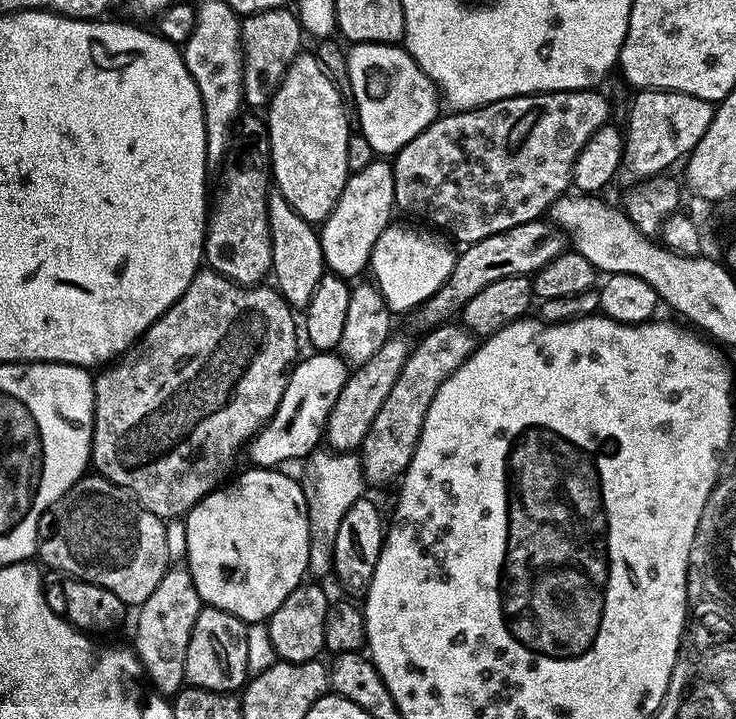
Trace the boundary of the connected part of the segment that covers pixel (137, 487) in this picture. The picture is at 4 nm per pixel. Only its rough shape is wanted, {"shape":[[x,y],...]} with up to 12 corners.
{"shape":[[197,271],[94,380],[91,467],[165,522],[278,410],[298,320]]}

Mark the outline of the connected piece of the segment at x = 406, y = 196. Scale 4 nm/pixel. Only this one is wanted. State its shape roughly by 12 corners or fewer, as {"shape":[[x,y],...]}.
{"shape":[[596,90],[441,115],[391,161],[395,207],[464,246],[539,219]]}

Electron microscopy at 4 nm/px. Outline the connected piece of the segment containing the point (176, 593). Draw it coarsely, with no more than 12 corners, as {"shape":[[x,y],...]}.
{"shape":[[169,567],[139,605],[143,675],[171,698],[185,687],[186,646],[200,595]]}

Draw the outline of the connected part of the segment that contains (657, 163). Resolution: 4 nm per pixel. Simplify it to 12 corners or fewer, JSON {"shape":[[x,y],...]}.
{"shape":[[640,90],[626,127],[639,178],[683,161],[712,121],[692,92]]}

